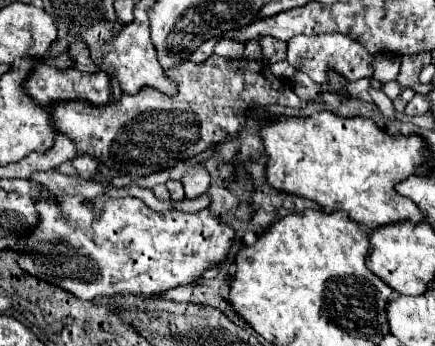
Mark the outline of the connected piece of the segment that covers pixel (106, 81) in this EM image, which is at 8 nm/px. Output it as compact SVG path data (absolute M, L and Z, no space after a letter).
M38 62L36 70L30 74L30 78L24 82L24 90L42 106L50 108L58 102L72 102L72 100L82 100L92 106L106 106L110 104L110 78L106 72L96 72L96 74L86 74L80 72L78 68L68 68L68 70L54 70L48 64Z

